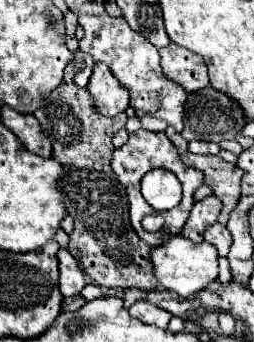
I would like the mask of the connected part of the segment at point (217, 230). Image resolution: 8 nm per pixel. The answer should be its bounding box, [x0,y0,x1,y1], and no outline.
[204,223,232,257]

